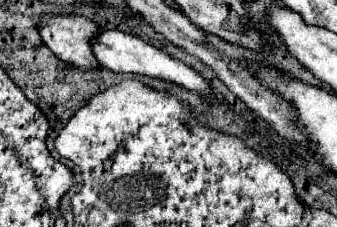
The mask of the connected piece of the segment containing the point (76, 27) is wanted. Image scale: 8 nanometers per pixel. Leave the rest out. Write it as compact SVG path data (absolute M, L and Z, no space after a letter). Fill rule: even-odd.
M45 17L39 25L43 43L65 63L91 71L101 67L93 55L93 39L99 35L99 27L85 17Z

